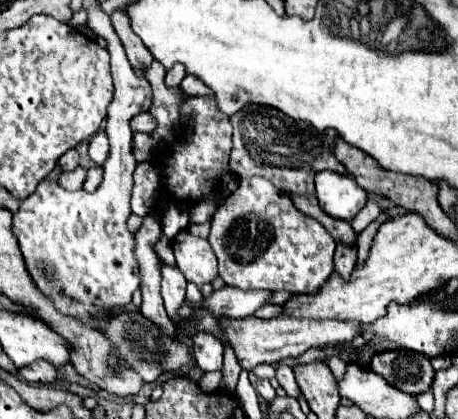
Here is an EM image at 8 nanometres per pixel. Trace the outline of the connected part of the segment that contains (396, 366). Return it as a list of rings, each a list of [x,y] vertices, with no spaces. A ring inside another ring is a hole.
[[[385,351],[371,359],[371,369],[381,375],[389,385],[417,397],[425,393],[435,377],[429,359],[415,351]],[[425,365],[425,369],[421,369]]]

